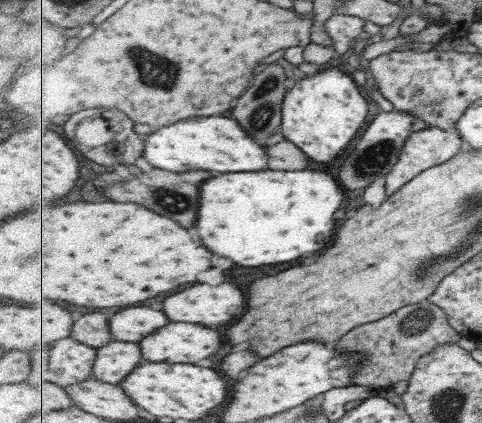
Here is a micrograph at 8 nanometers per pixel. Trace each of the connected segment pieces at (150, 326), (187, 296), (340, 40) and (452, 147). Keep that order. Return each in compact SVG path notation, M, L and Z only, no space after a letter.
M147 306L121 310L109 320L113 339L123 342L139 342L165 324L169 324L169 318L163 312L151 310Z
M223 282L219 286L211 286L211 284L195 284L189 286L173 296L169 296L163 302L163 312L167 312L167 316L173 322L191 322L191 324L203 324L205 326L215 326L215 324L227 324L233 322L235 318L239 318L245 310L245 296L243 292L231 284L231 282Z
M333 15L323 24L331 37L332 46L341 55L349 50L351 42L365 30L365 19L355 15Z
M430 127L411 133L411 136L408 137L404 144L398 163L395 164L390 174L386 176L388 196L397 194L397 192L401 191L401 188L409 184L415 177L429 170L429 168L449 162L465 148L466 141L459 136L459 132L447 132L443 128Z

